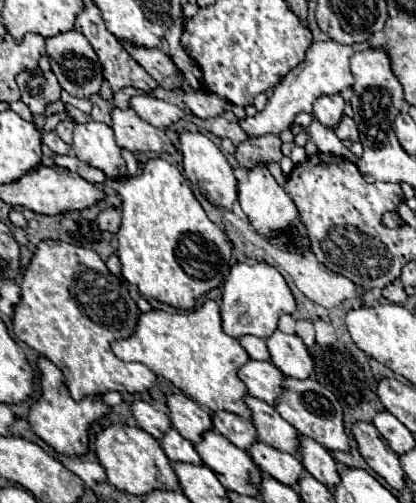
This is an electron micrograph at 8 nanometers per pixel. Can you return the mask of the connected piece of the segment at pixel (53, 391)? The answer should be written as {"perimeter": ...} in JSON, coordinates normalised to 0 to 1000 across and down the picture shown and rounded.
{"perimeter":[[[99,712],[94,732],[99,732],[99,775],[103,779],[99,779],[99,791],[75,807],[75,819],[70,819],[70,843],[75,843],[79,859],[99,875],[108,875],[137,903],[156,903],[156,907],[209,903],[219,843],[233,839],[238,831],[248,831],[252,823],[262,823],[267,811],[243,795],[243,787],[209,787],[204,795],[180,799],[166,787],[151,740],[123,716]]]}

